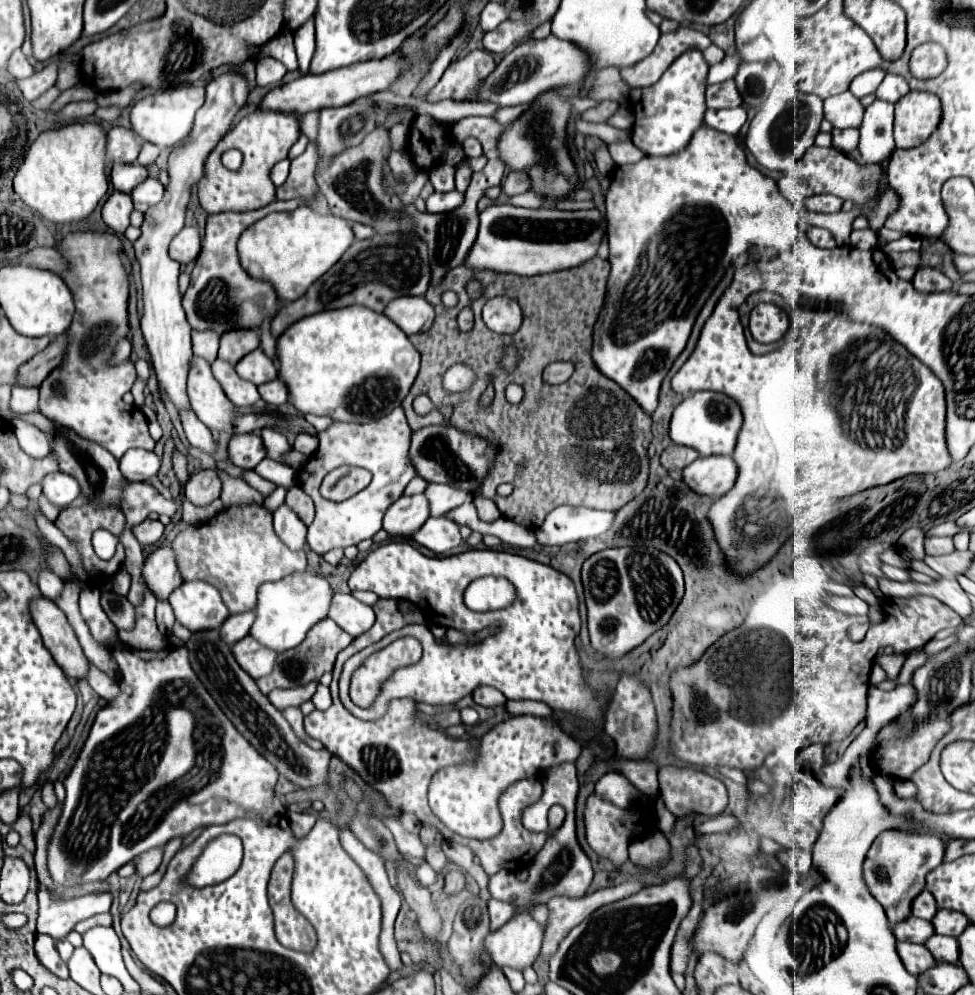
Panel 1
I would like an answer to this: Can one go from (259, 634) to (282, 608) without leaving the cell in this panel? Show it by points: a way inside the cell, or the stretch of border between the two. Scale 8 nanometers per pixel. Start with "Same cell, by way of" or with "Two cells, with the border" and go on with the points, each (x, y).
Same cell, by way of (270, 631)

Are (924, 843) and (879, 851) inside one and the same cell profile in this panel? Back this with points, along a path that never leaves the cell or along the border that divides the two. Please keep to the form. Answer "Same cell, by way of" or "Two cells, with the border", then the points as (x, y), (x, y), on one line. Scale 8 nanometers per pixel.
Same cell, by way of (909, 856)

